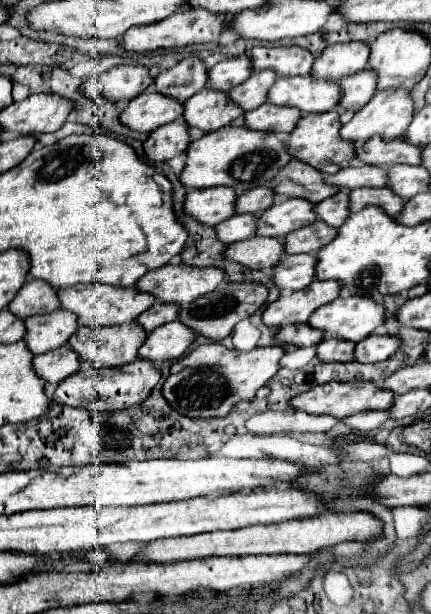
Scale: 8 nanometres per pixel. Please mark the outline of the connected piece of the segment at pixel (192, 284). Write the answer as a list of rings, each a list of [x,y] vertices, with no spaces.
[[[165,264],[147,272],[139,280],[137,288],[151,292],[159,302],[183,306],[207,292],[213,292],[221,282],[225,282],[225,278],[227,274],[213,266],[197,268],[189,264]]]

